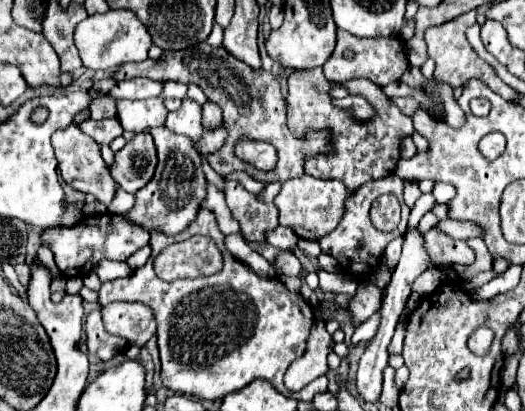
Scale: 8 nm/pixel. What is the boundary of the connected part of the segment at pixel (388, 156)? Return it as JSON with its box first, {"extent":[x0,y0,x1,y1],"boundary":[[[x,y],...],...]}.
{"extent":[287,68,415,190],"boundary":[[[321,68],[315,70],[293,70],[287,78],[287,126],[293,134],[303,138],[309,130],[329,130],[331,132],[331,144],[333,152],[329,154],[315,154],[311,158],[305,158],[303,170],[309,176],[321,178],[321,180],[341,180],[347,190],[355,190],[357,186],[379,180],[389,174],[393,174],[393,168],[399,162],[399,144],[403,138],[411,136],[415,132],[413,122],[409,116],[405,116],[393,102],[383,94],[383,90],[373,84],[367,78],[357,78],[343,82],[339,86],[347,88],[349,94],[361,94],[375,110],[375,114],[369,120],[357,120],[349,108],[339,108],[333,104],[333,98],[329,94],[335,84],[323,78]]]}

